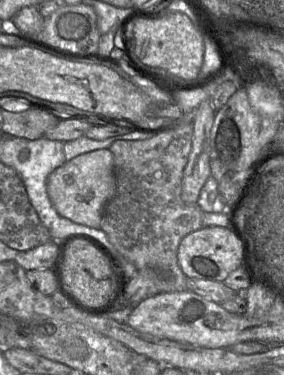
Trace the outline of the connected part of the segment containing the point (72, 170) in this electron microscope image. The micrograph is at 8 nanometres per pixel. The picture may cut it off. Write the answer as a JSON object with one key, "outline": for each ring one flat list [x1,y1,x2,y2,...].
{"outline":[[108,149,81,154,52,171,46,180,47,194,56,212,74,223,100,228,106,204,116,194,114,158]]}

